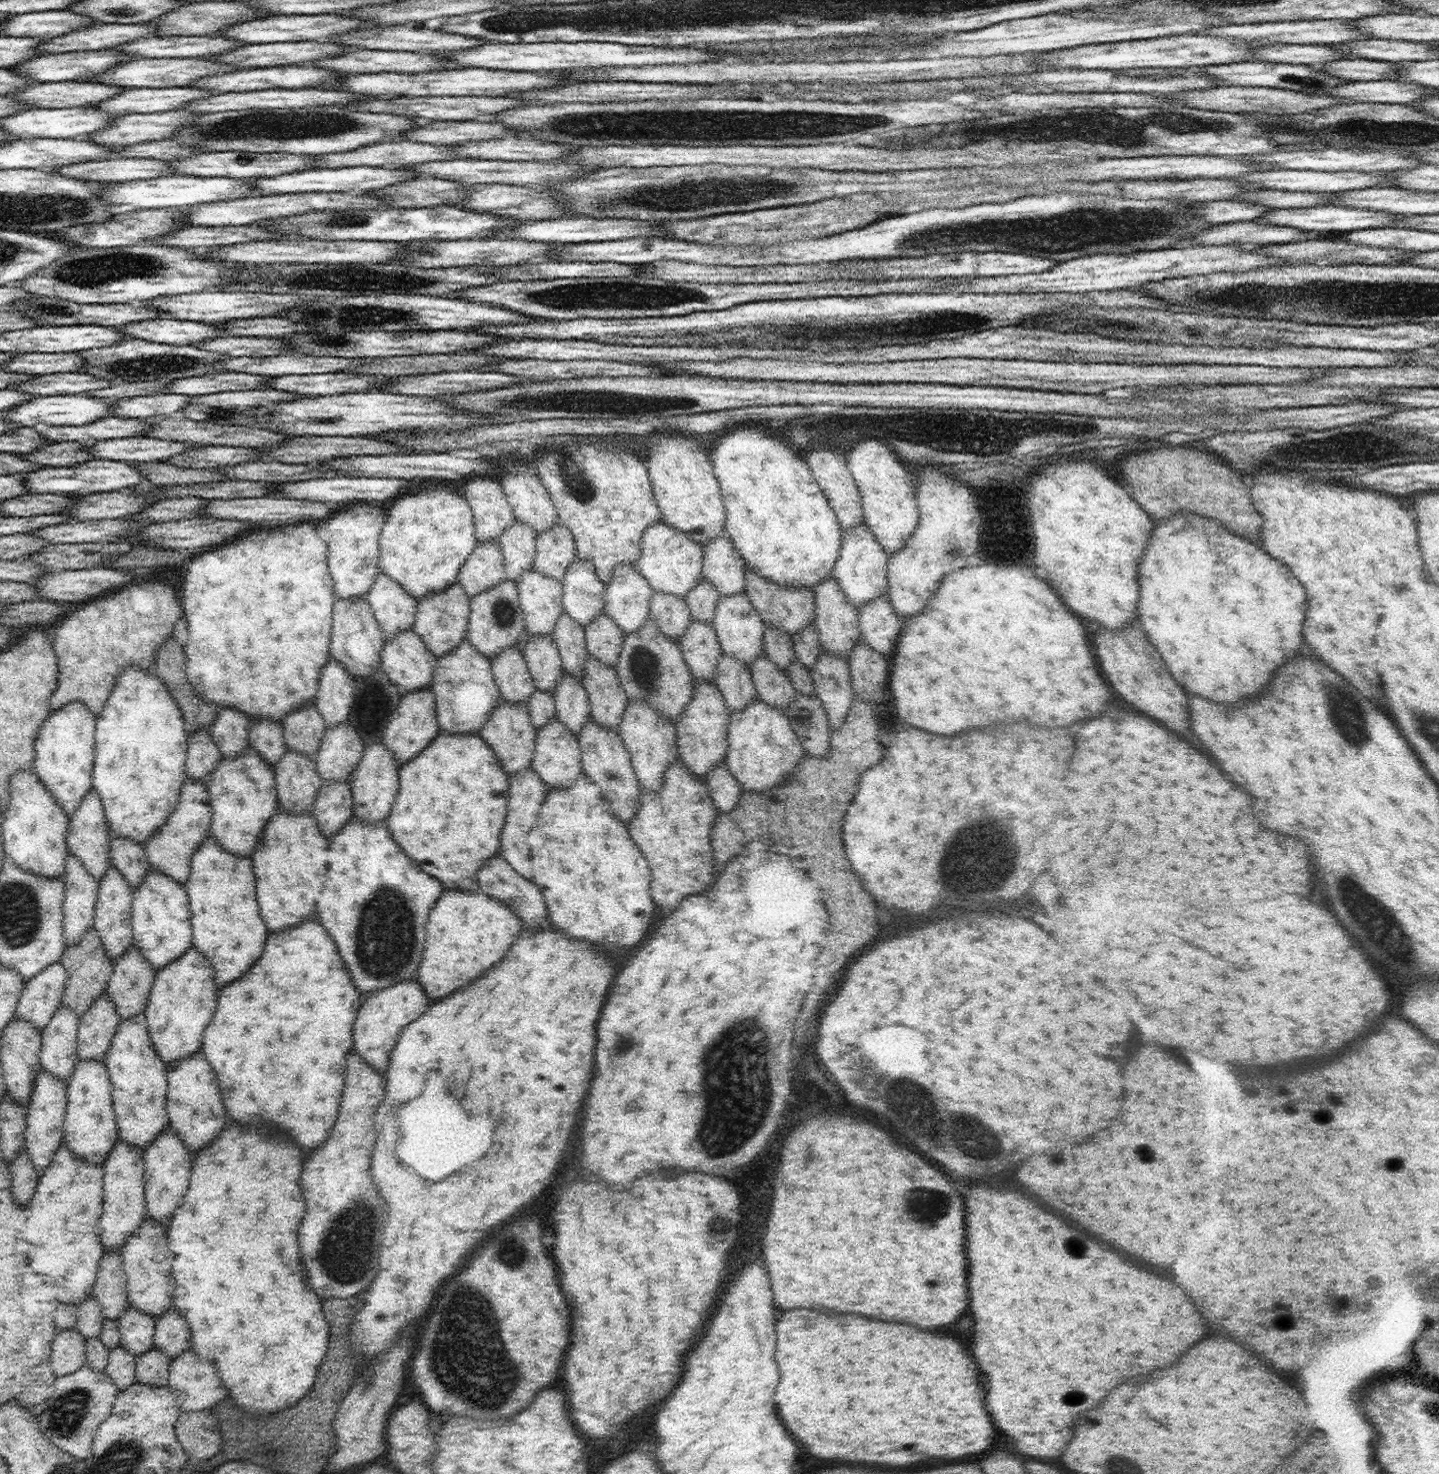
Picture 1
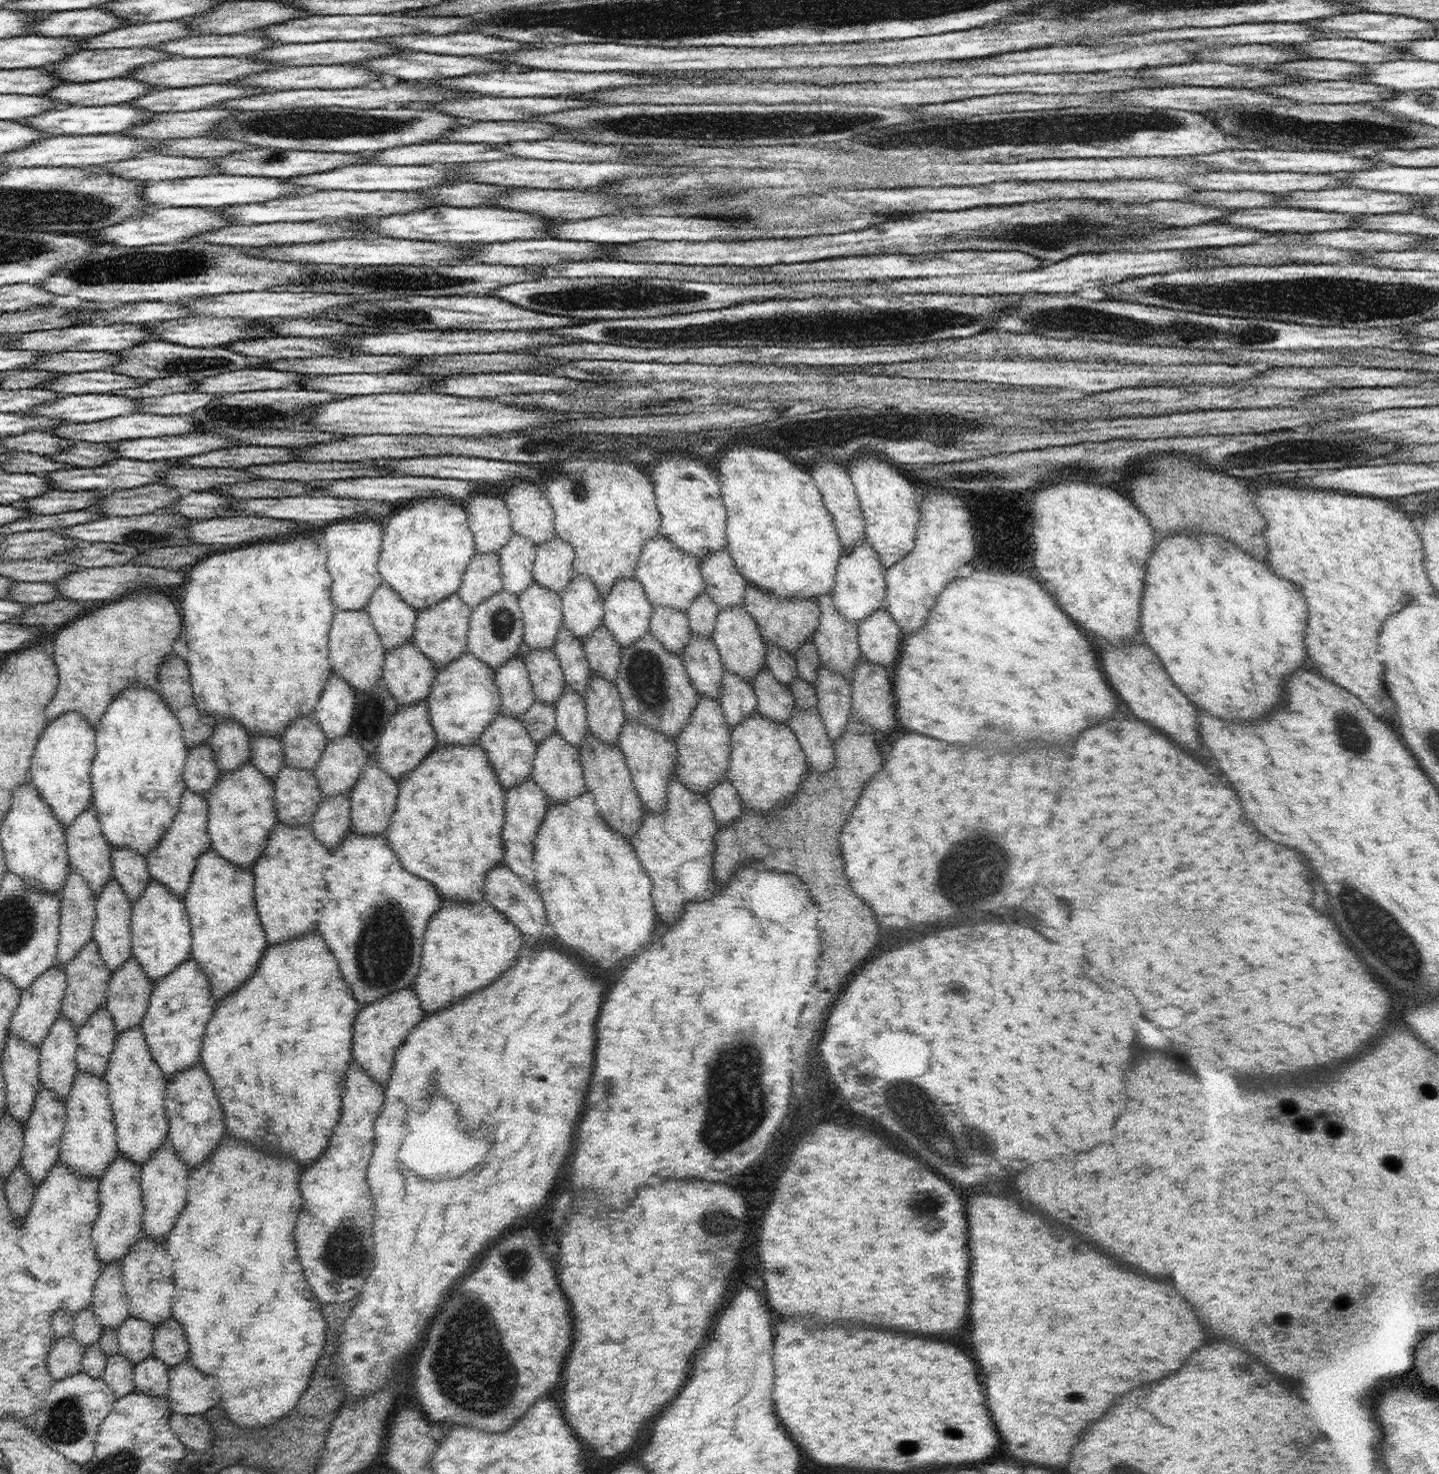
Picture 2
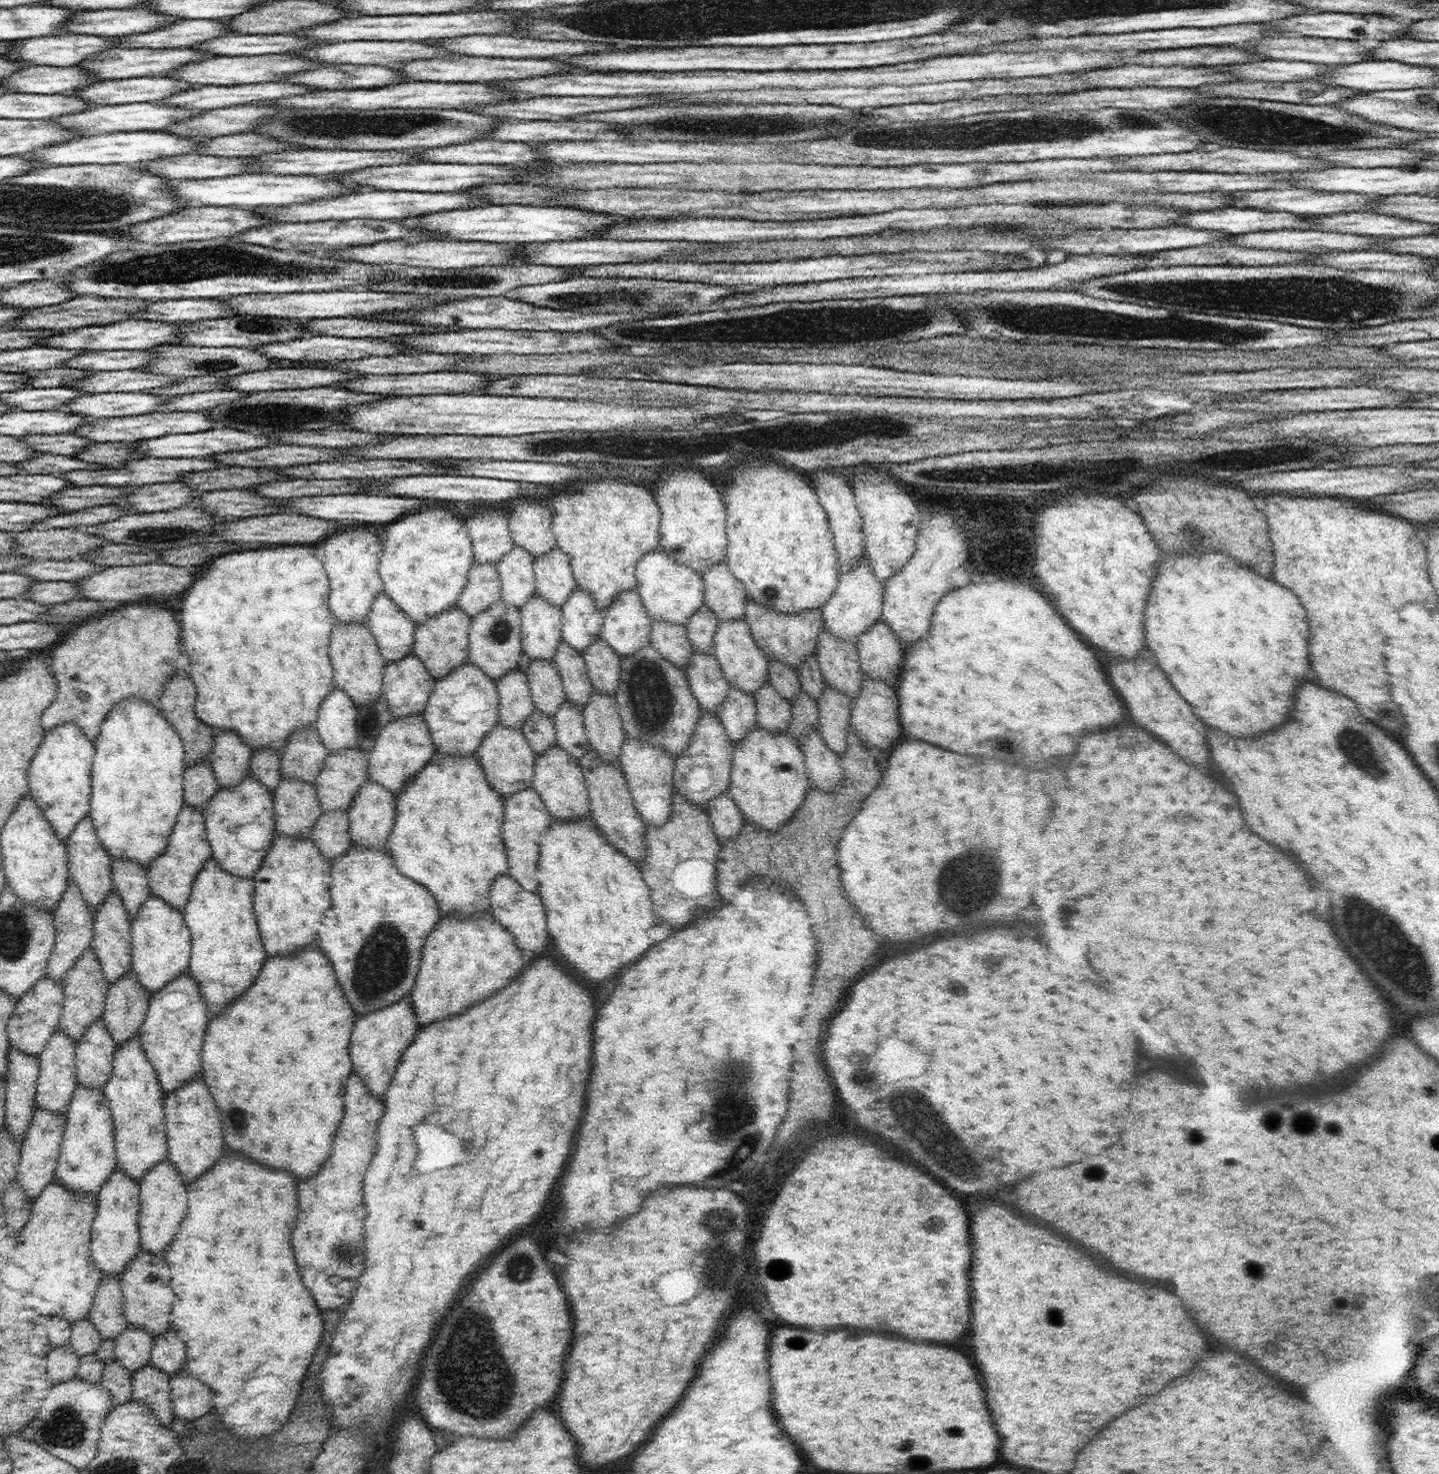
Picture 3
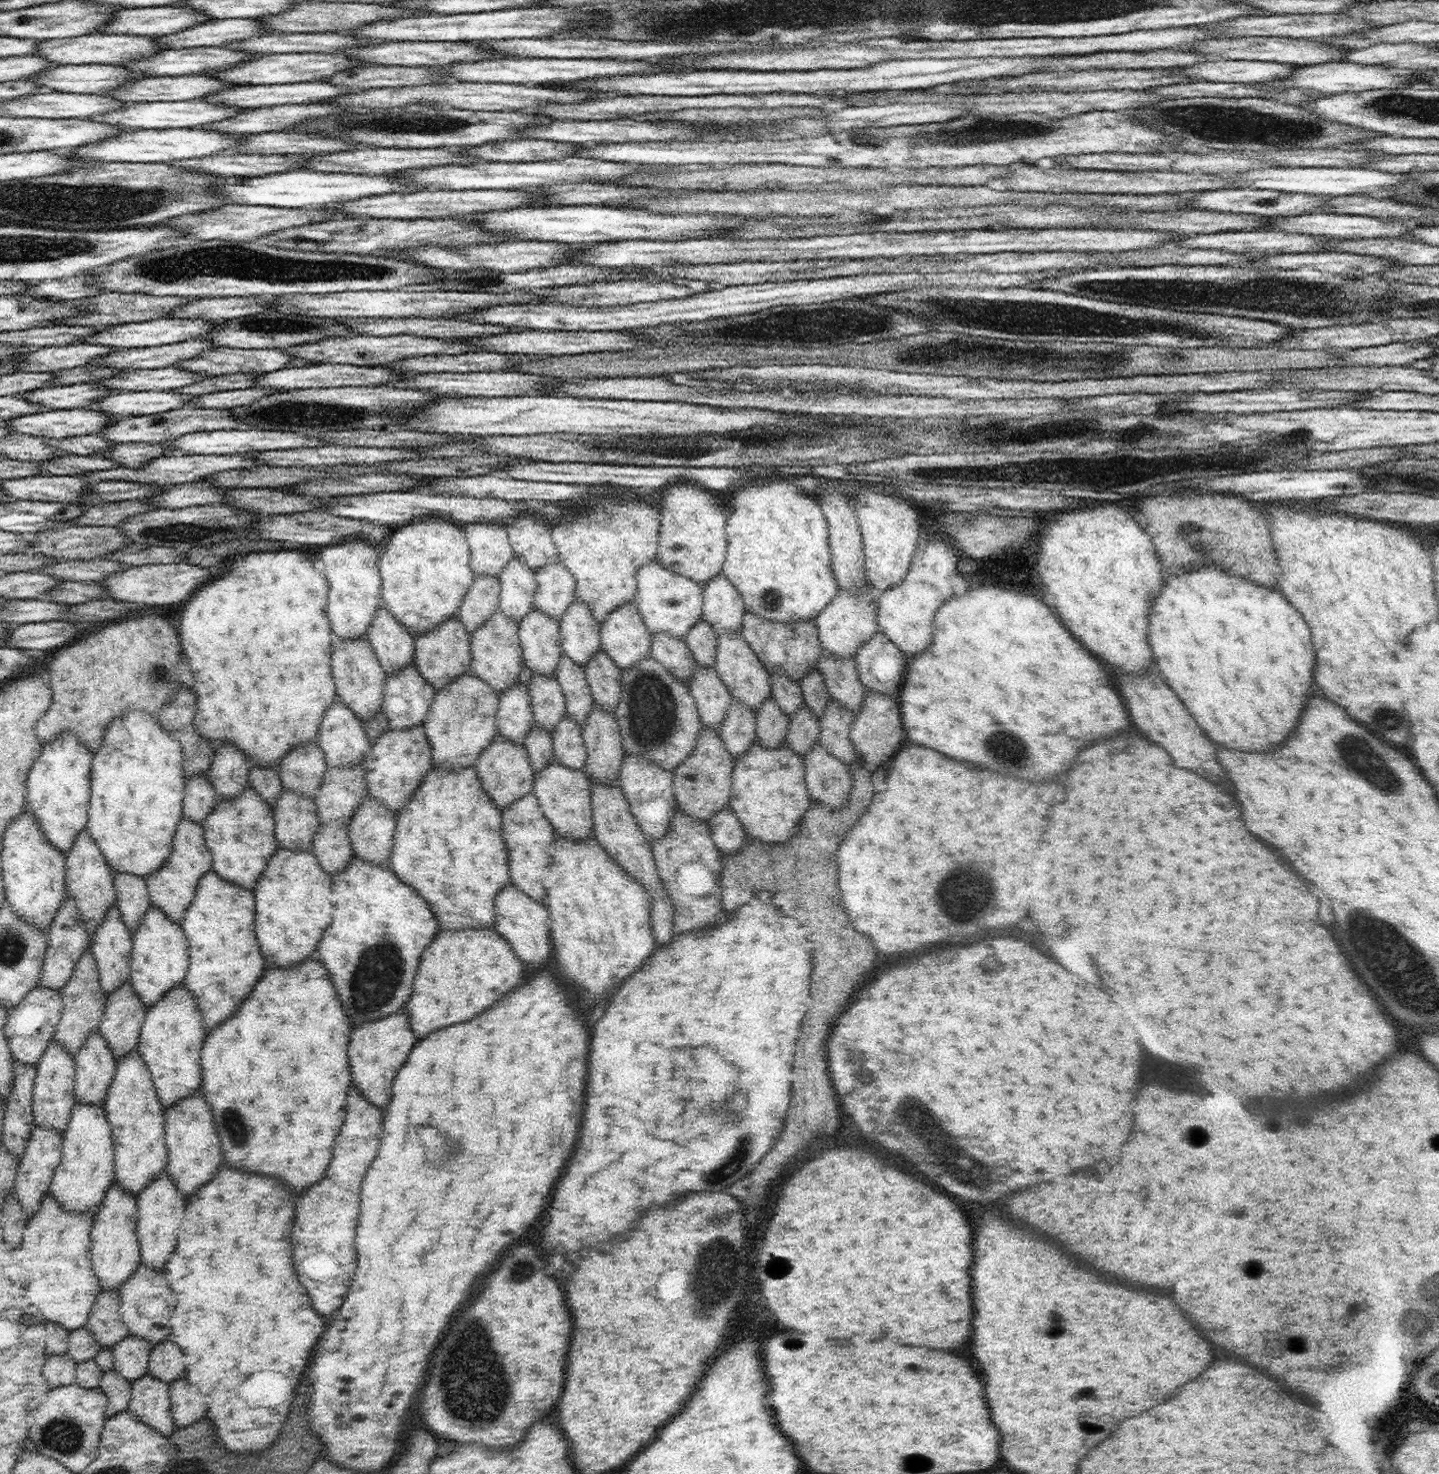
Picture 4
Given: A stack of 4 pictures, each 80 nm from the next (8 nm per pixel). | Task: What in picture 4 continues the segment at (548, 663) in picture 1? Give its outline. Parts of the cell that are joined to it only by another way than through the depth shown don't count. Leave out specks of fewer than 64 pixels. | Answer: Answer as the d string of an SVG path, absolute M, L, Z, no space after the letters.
M532 675L529 695L535 722L552 734L567 711L565 696L554 675Z

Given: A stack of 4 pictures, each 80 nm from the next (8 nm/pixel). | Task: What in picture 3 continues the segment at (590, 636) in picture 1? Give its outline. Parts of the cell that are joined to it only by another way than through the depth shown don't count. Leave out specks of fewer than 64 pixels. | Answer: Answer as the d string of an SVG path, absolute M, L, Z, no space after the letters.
M600 636L587 649L583 657L594 691L615 697L620 684L621 658Z

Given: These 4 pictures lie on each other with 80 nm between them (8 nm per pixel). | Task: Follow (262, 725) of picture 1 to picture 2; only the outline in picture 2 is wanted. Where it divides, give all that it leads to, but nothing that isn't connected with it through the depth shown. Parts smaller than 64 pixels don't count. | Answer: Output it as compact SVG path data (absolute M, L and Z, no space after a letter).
M254 736L252 762L268 777L275 780L284 765L283 742L276 736Z

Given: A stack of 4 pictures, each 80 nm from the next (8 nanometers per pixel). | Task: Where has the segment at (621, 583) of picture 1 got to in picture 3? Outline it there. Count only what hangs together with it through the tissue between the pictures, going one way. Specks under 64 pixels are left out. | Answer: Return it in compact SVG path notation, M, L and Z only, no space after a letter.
M622 591L605 608L599 636L622 660L651 642L652 623L638 591Z

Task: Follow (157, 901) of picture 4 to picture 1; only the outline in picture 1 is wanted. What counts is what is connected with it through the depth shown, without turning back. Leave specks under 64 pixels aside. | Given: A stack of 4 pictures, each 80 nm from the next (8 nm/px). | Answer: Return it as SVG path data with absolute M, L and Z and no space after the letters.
M191 779L184 781L180 792L180 802L169 819L144 844L152 869L158 869L185 885L189 877L191 858L205 838L209 836L212 807L209 788L204 781Z

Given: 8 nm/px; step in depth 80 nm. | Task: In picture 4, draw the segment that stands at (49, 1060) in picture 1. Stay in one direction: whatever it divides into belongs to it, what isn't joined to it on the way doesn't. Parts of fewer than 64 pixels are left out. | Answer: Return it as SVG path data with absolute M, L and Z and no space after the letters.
M52 1039L42 1053L37 1064L37 1077L33 1088L33 1115L36 1125L52 1128L64 1134L71 1117L71 1110L75 1107L74 1090L75 1058L73 1054L62 1046L60 1041Z

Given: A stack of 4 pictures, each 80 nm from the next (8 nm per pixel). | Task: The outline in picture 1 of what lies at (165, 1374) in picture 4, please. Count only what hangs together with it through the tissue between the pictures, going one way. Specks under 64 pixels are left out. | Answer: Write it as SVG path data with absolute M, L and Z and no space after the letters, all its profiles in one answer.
M168 1309L155 1321L154 1346L173 1360L190 1346L190 1326L182 1314Z

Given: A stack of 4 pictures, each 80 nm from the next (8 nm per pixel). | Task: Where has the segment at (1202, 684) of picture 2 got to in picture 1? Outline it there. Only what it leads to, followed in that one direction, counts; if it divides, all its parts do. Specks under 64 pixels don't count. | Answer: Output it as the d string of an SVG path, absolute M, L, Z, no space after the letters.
M1176 513L1172 515L1170 520L1166 519L1166 522L1156 524L1151 532L1148 545L1146 545L1144 558L1140 562L1138 584L1140 584L1140 600L1138 600L1140 624L1144 626L1147 637L1156 647L1156 651L1162 654L1162 658L1168 664L1174 680L1186 692L1194 692L1202 698L1208 698L1208 700L1224 704L1224 706L1242 704L1242 702L1258 696L1260 692L1264 692L1264 688L1270 684L1270 680L1274 676L1272 668L1276 672L1276 668L1290 662L1300 652L1302 622L1306 620L1306 592L1304 592L1304 586L1298 582L1298 578L1294 578L1294 574L1290 574L1290 570L1286 570L1286 566L1282 566L1282 562L1278 562L1276 558L1270 558L1270 554L1262 546L1256 546L1254 542L1248 542L1246 538L1226 530L1222 524L1218 524L1210 518L1200 518L1200 515L1196 513Z

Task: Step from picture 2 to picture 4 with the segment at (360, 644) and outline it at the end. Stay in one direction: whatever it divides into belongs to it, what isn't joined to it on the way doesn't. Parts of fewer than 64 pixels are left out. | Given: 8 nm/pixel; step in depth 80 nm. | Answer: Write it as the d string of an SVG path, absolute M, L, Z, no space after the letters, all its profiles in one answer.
M368 637L339 639L332 648L332 676L336 682L337 696L341 702L362 721L371 719L381 708L387 674L374 654Z

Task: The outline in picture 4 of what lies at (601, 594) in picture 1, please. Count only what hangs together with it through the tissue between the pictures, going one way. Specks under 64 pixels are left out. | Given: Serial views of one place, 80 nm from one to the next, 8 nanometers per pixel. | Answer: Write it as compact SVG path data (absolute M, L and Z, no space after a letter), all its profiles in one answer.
M576 598L570 604L569 609L564 612L559 623L563 655L570 657L585 668L590 658L594 657L594 654L600 650L601 624L594 618L590 607Z

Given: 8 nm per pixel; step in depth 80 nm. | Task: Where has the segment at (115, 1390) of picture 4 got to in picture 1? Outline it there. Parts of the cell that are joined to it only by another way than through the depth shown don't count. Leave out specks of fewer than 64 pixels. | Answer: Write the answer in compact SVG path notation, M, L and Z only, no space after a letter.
M119 1344L109 1352L109 1361L104 1372L121 1391L137 1382L136 1365L136 1356Z

